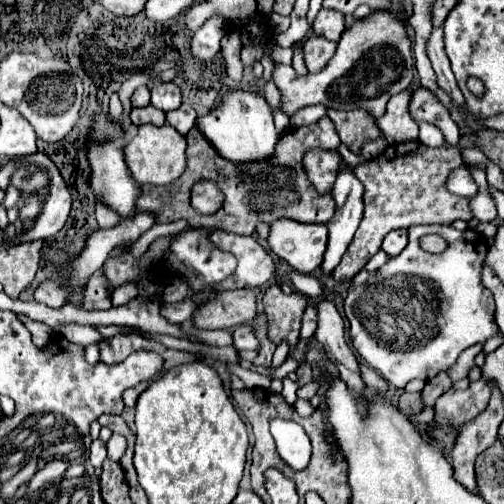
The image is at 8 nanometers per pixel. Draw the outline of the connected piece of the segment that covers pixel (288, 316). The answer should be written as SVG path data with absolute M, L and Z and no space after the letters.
M270 285L264 291L262 303L268 317L268 339L276 345L286 341L290 345L290 351L294 351L308 299L302 293L286 295L280 285Z

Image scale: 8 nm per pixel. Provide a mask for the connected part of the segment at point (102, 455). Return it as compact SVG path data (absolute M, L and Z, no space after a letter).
M100 439L92 441L92 445L90 445L90 463L94 467L102 467L104 459L106 459L106 445Z

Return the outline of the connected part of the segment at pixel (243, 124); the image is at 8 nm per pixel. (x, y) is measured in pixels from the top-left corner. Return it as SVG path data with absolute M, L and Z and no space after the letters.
M240 89L228 91L222 105L216 111L200 117L198 129L204 133L204 137L208 137L208 141L216 147L216 151L224 159L236 165L270 159L278 141L274 119L272 119L272 107L266 103L262 95L246 93Z

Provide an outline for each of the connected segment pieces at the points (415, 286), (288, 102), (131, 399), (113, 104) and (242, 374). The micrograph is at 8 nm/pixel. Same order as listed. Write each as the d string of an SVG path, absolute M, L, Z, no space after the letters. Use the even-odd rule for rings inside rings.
M416 225L408 229L406 249L390 257L378 271L362 269L348 289L344 311L350 321L350 339L356 353L378 371L394 387L404 387L412 379L430 381L440 371L452 367L458 355L474 343L484 343L488 337L498 333L494 321L494 299L492 293L480 281L480 267L488 253L488 245L478 231L456 231L450 225ZM426 233L442 235L450 245L442 255L430 255L420 249L418 239Z
M404 7L374 9L364 19L354 19L338 41L338 49L328 65L316 75L298 75L292 65L276 65L272 79L280 89L280 111L292 117L308 105L326 105L332 109L364 109L374 119L386 113L386 103L392 95L410 87L414 79L412 41L406 31Z
M148 381L141 382L136 387L132 387L132 389L128 389L126 393L124 393L124 405L126 407L134 407L136 405L136 399L138 399L138 395L146 389L150 383Z
M114 93L110 97L110 109L108 109L108 115L110 115L110 121L114 125L114 121L120 121L120 115L122 115L122 103L118 99L118 93Z
M227 363L227 369L231 373L237 375L244 382L245 387L248 389L268 389L270 387L271 380L265 375L244 369L240 365L234 365L232 363Z

